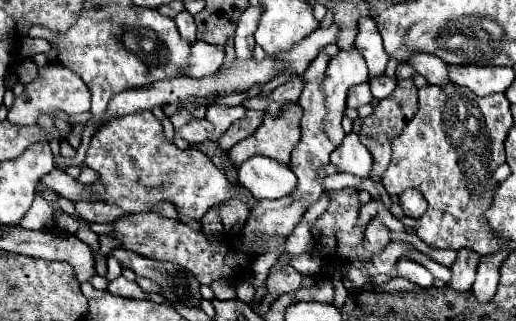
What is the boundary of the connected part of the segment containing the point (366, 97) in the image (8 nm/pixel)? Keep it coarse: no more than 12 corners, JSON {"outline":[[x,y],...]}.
{"outline":[[358,84],[348,92],[348,108],[372,102],[370,86]]}

